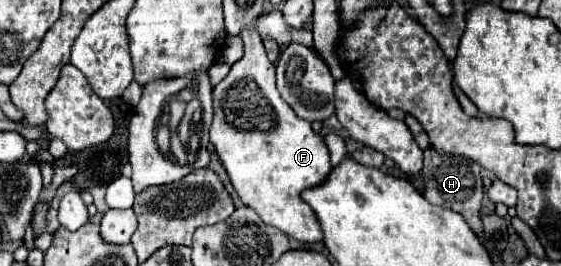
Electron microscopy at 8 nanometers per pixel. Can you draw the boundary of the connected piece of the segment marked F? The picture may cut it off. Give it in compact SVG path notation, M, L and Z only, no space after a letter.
M256 22L240 32L244 56L214 88L214 122L210 140L232 180L240 200L270 226L304 244L322 242L324 234L314 210L302 200L302 190L314 188L332 172L330 152L320 134L294 114L276 90L274 64L266 58Z

